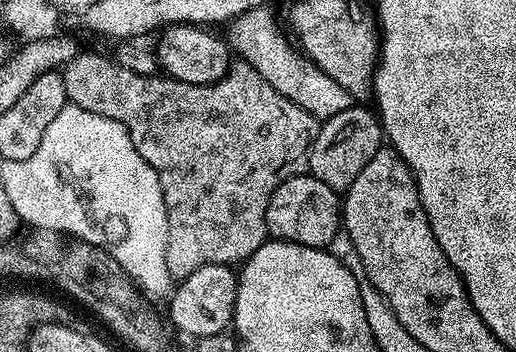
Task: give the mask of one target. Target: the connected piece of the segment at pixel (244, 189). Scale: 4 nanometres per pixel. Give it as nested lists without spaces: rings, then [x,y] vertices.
[[[80,51],[77,58],[73,58],[62,69],[63,81],[65,82],[65,94],[68,101],[75,104],[81,110],[89,110],[89,114],[101,114],[105,118],[119,120],[127,128],[129,138],[133,146],[137,146],[137,154],[145,160],[157,174],[159,185],[163,191],[163,201],[167,211],[167,221],[169,222],[169,234],[167,235],[167,245],[165,246],[165,266],[169,266],[169,274],[172,281],[183,280],[193,270],[201,270],[201,266],[210,264],[238,265],[246,262],[261,245],[266,244],[269,237],[267,235],[267,223],[265,222],[265,210],[269,206],[269,198],[281,182],[285,182],[294,176],[302,176],[308,171],[308,160],[310,158],[311,144],[318,136],[320,121],[310,116],[301,106],[294,104],[289,98],[277,94],[253,66],[249,66],[241,59],[236,59],[227,68],[227,72],[221,79],[212,84],[186,84],[180,80],[172,80],[163,74],[146,76],[145,74],[135,74],[132,70],[125,70],[124,66],[118,64],[115,58],[106,60],[103,56],[98,56],[95,52]]]

